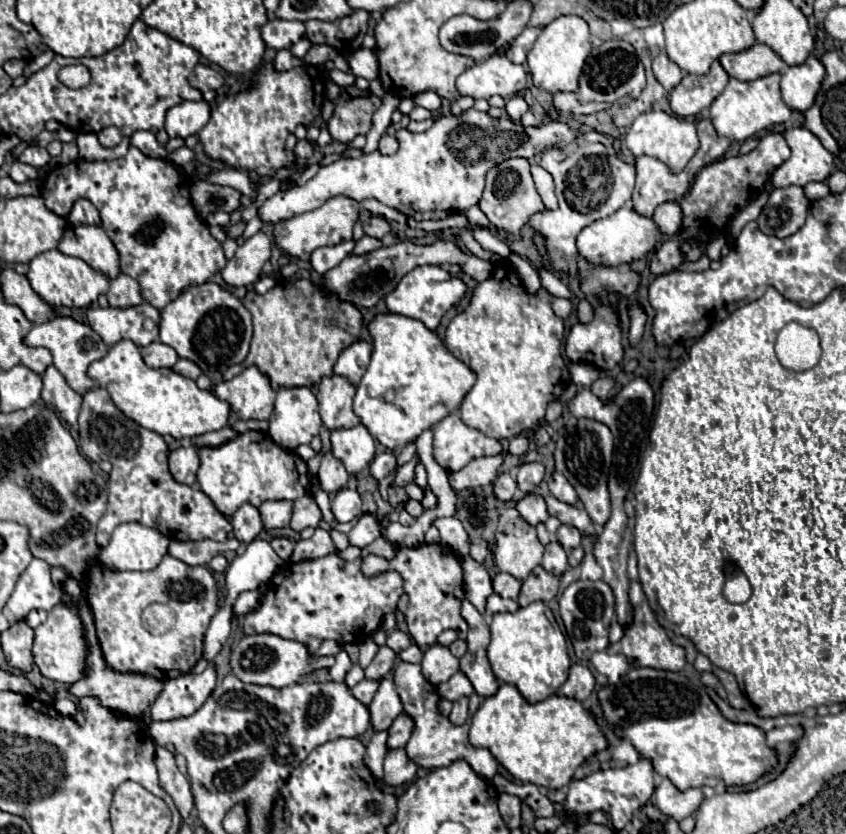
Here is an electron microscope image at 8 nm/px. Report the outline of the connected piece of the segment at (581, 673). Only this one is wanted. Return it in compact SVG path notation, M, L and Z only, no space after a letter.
M574 664L574 666L570 668L568 680L558 688L558 694L584 702L584 700L592 694L594 682L596 682L596 680L594 680L592 672L590 672L584 664Z

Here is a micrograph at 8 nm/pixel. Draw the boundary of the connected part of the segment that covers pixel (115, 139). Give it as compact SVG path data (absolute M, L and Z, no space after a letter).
M108 126L108 128L98 132L98 142L106 148L114 148L116 144L120 144L120 140L122 140L122 134L116 126Z

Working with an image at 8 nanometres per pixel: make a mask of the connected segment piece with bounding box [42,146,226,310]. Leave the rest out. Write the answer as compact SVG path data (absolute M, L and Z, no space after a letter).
M130 146L128 154L118 160L88 162L78 158L70 164L50 170L44 182L42 198L56 216L68 216L70 208L78 198L88 198L100 212L104 232L112 238L114 246L120 252L122 272L134 276L134 280L138 280L142 286L144 300L154 308L162 310L170 300L174 300L174 296L178 296L178 292L182 292L182 288L204 284L210 276L214 276L226 266L222 244L212 238L208 226L196 216L188 188L180 186L182 182L178 178L178 170L168 160L148 158L138 148Z

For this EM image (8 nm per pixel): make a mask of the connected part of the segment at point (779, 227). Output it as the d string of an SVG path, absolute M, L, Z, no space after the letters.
M800 186L772 190L768 204L758 216L758 226L764 234L788 238L798 232L806 220L808 200Z

